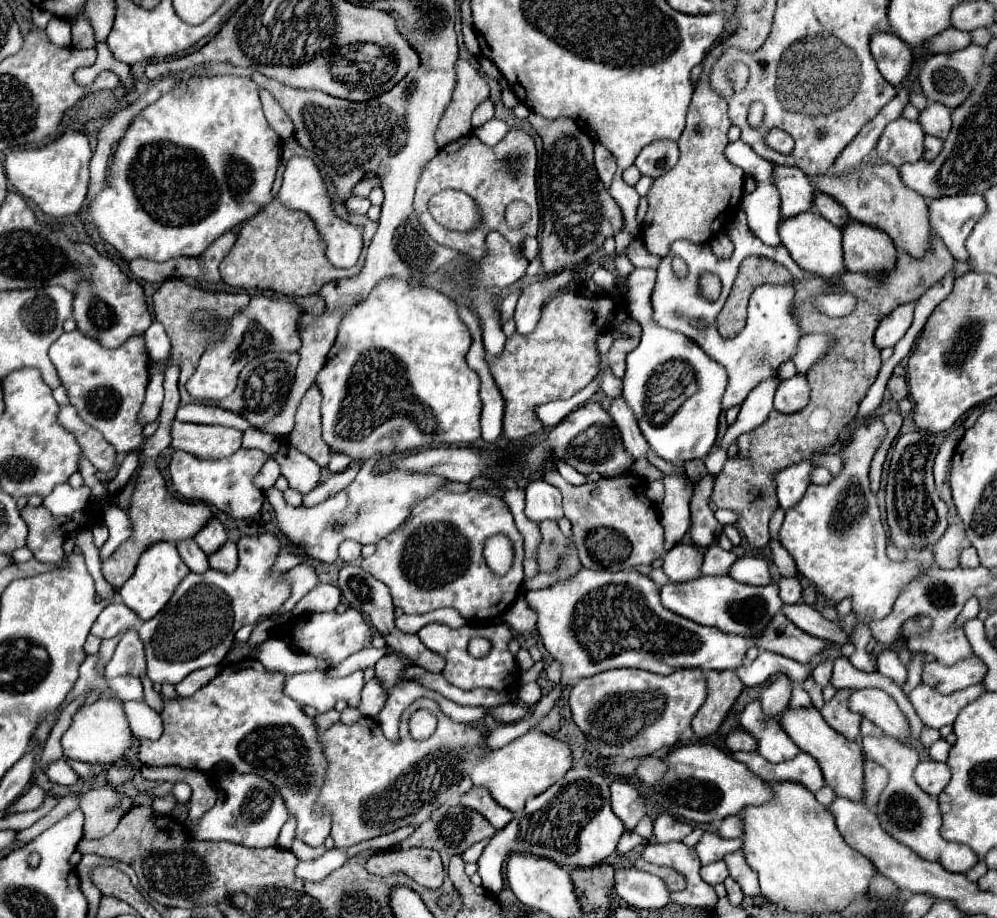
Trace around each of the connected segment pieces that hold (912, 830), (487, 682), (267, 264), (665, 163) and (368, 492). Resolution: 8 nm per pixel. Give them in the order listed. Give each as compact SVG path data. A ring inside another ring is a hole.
M865 738L865 756L869 760L875 760L877 764L885 766L889 772L889 784L885 786L879 804L877 804L877 814L881 820L881 826L901 844L909 846L915 850L921 858L931 860L931 862L941 862L947 870L951 872L967 872L971 866L977 864L977 856L969 846L961 844L949 844L941 838L939 828L941 828L941 814L939 814L939 804L933 800L929 794L925 794L913 780L913 770L919 764L917 750L889 738Z
M427 624L423 626L417 636L421 638L421 642L441 654L445 658L445 668L443 668L443 676L447 678L447 682L451 682L453 686L457 688L463 688L463 690L473 690L473 688L493 688L493 690L507 690L513 686L515 680L511 678L517 678L517 664L515 664L515 658L513 654L509 652L507 644L511 640L511 630L507 624L491 624L491 626L461 626L457 630L445 626L445 624ZM471 638L487 638L491 642L491 652L485 656L485 658L473 658L469 652L467 652L467 644Z
M273 198L273 202L269 206L265 206L257 216L243 222L233 250L223 258L223 262L219 266L221 278L229 286L259 288L259 290L271 290L275 294L285 294L285 296L306 297L317 294L331 280L355 276L363 268L367 248L377 230L377 224L369 220L367 216L349 212L339 202L335 202L335 214L339 214L343 220L353 222L363 228L365 248L362 250L359 262L353 268L341 270L341 268L335 268L333 264L329 264L329 260L325 258L325 242L319 236L317 228L313 226L313 220L305 212L287 210L277 198Z
M651 142L641 150L641 154L635 160L635 166L641 170L643 176L659 178L669 168L673 168L679 160L679 148L677 142Z
M361 466L357 478L335 496L313 508L295 508L289 506L275 486L265 492L265 498L275 510L277 526L287 536L287 540L299 546L305 556L315 558L323 564L333 564L339 558L339 544L343 540L357 540L359 544L377 544L381 538L397 530L401 522L411 514L417 502L423 502L431 494L439 492L447 480L437 474L391 470L391 472L373 472L369 466Z

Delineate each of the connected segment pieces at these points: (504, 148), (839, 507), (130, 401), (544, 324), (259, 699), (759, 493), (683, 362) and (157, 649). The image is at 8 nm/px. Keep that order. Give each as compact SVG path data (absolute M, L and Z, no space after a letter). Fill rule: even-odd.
M513 128L499 144L487 146L483 144L475 134L467 134L465 138L459 138L457 142L451 142L439 150L439 154L427 164L427 168L421 172L419 184L417 184L417 194L413 202L413 210L417 214L417 220L425 228L425 232L441 246L455 248L467 256L471 256L475 262L483 258L485 254L485 236L491 230L497 230L505 236L505 240L521 248L523 240L529 236L537 236L539 230L539 204L537 204L537 150L535 150L535 140L531 134ZM441 190L461 190L469 194L477 204L483 214L483 224L479 230L473 230L469 234L463 232L453 232L443 228L427 210L427 202L433 194ZM513 200L523 200L531 206L531 220L525 224L519 232L507 228L505 224L505 208Z
M879 416L857 426L847 448L841 452L845 460L841 474L827 486L811 484L803 500L789 508L779 532L781 544L793 556L797 570L817 586L823 598L829 602L841 602L845 596L853 598L853 612L861 622L851 630L851 642L857 650L849 660L863 672L875 672L873 658L865 652L865 646L871 640L867 622L885 618L891 612L901 586L905 586L919 570L919 562L915 560L893 562L885 554L887 536L881 524L877 498L869 490L867 478L871 458L883 438L885 426Z
M79 330L63 332L49 350L51 362L57 368L61 384L67 390L69 402L77 408L79 418L99 430L117 452L133 452L143 444L143 426L137 422L139 408L145 400L149 382L149 352L143 334L131 336L119 348L103 348L95 338Z
M559 294L543 306L535 332L527 336L513 334L503 354L489 360L491 374L505 398L503 434L511 442L519 444L541 430L541 420L535 414L537 406L571 398L599 374L601 356L597 352L597 338L615 322L619 312L623 312L623 300L615 300L609 294L605 298L603 294Z
M245 660L239 664L225 666L207 686L197 690L189 698L181 700L165 700L161 718L163 718L163 736L157 742L143 740L139 744L137 760L145 766L181 766L181 768L197 768L197 770L213 770L213 766L221 760L231 762L233 770L239 774L257 774L267 778L277 792L281 794L289 814L297 820L295 836L307 846L321 846L331 830L329 812L317 804L317 796L321 792L327 758L323 754L323 746L317 740L317 726L313 718L309 718L301 704L283 694L283 674L267 672L261 662Z
M933 236L929 254L921 260L909 258L909 254L899 252L897 268L887 278L873 278L865 274L845 274L841 280L825 282L813 274L809 274L805 280L795 282L797 294L793 304L793 314L799 320L803 334L821 334L831 332L835 336L835 348L831 350L831 356L823 358L811 370L805 374L811 398L809 404L799 410L797 414L781 414L771 412L769 420L761 424L759 428L741 434L737 438L739 454L733 458L727 458L719 480L715 478L713 488L713 502L717 508L729 508L739 514L737 528L741 534L749 540L755 548L765 548L771 540L769 536L769 518L779 508L777 494L775 494L775 474L791 464L811 460L815 454L825 452L831 448L837 440L843 428L847 428L859 408L859 402L865 398L867 390L875 382L879 368L881 368L881 356L879 350L873 346L873 332L877 330L879 318L885 318L891 314L897 306L917 302L927 288L931 288L935 282L939 282L951 268L953 268L953 256L941 242L941 238ZM837 288L843 288L845 292L851 292L857 298L855 310L845 318L829 318L821 314L815 308L815 296L823 292L831 292Z
M635 268L627 278L627 312L641 324L643 336L639 346L627 354L623 398L635 414L641 434L657 456L667 462L689 462L705 458L715 444L721 398L727 388L727 372L719 362L713 362L693 340L653 322L649 298L655 280L655 268Z
M273 534L241 538L237 548L239 566L233 574L219 570L187 574L165 608L141 624L139 638L145 644L147 676L153 682L177 684L193 670L221 664L231 650L235 632L243 624L257 624L289 598L289 586L283 582L283 574L269 572L279 554L279 540Z

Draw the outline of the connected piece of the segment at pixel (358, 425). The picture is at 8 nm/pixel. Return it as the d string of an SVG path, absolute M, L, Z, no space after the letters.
M399 278L381 280L377 284L377 288L369 294L367 300L355 304L345 314L345 318L339 326L337 340L335 340L333 348L329 350L327 364L319 370L319 374L315 378L315 384L323 396L323 402L321 402L323 440L327 442L331 452L341 452L341 454L355 458L357 462L365 462L375 454L391 456L391 454L405 454L405 452L411 452L415 448L431 446L431 444L471 444L471 442L475 442L481 436L481 428L479 428L479 416L481 416L479 386L481 386L481 380L479 380L477 372L473 372L465 362L465 354L467 354L469 346L471 346L469 328L465 326L465 322L461 322L461 318L457 314L457 306L451 298L443 296L441 292L437 292L433 288L413 288Z

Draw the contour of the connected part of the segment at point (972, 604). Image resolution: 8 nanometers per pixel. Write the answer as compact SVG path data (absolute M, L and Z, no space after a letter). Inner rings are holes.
M969 598L967 600L967 604L965 604L965 608L963 608L963 612L961 612L961 616L957 618L957 622L959 622L959 626L963 626L963 622L965 620L969 620L969 618L975 618L977 614L979 614L979 602L977 602L977 598Z

